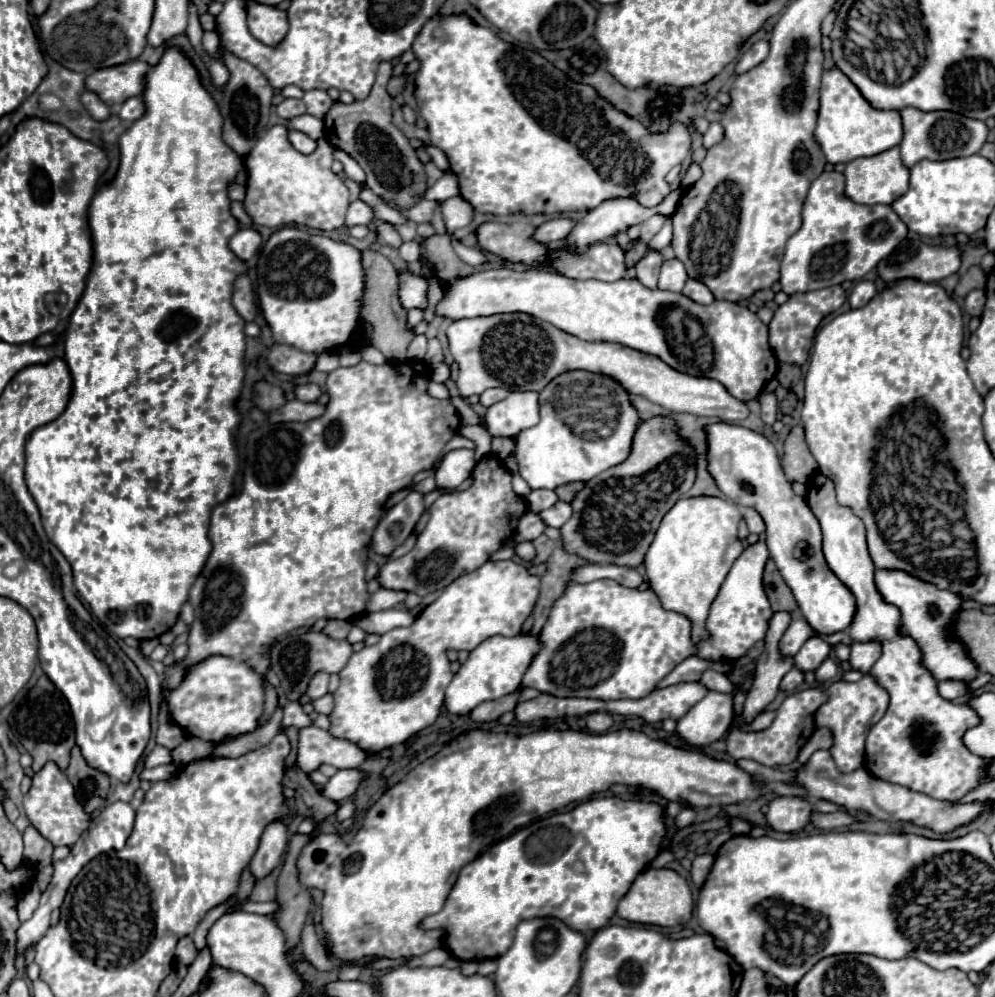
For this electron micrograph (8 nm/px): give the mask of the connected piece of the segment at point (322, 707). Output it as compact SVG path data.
M327 693L325 697L321 697L321 699L307 699L307 695L303 695L303 699L301 699L301 703L313 703L315 705L315 711L317 713L323 713L323 715L329 715L331 711L333 711L333 695L331 693Z

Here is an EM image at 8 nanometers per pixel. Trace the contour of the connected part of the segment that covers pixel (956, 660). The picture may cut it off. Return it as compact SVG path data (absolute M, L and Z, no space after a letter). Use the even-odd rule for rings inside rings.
M877 569L875 583L877 583L883 599L901 609L903 633L911 635L919 643L919 647L923 651L923 661L925 661L927 669L935 675L935 679L939 679L939 681L959 679L959 681L967 683L969 679L973 679L979 673L975 663L967 657L967 649L963 647L963 643L959 643L949 633L949 625L953 623L953 617L959 611L959 605L963 603L963 599L959 599L959 595L955 595L951 591L941 591L931 583L911 577L905 571Z

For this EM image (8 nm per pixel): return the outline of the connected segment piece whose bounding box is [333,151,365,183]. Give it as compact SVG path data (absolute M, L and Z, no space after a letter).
M333 151L333 157L343 163L345 173L347 173L349 179L353 179L357 183L363 183L365 181L365 171L355 163L355 159L351 159L351 155L347 155L345 151Z

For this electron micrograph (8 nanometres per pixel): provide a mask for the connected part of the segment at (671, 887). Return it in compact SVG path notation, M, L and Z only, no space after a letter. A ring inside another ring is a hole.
M651 867L645 869L631 885L631 891L617 905L617 915L627 921L659 925L659 927L667 927L667 929L677 923L687 923L691 913L693 913L693 897L691 897L689 885L673 869L651 869ZM643 899L649 899L645 909L643 909Z

